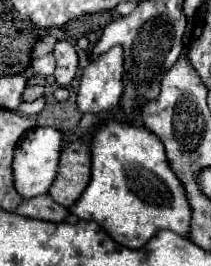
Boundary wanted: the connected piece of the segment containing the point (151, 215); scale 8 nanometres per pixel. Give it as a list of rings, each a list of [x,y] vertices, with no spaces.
[[[110,119],[92,133],[90,151],[92,177],[70,213],[78,219],[96,221],[116,243],[128,249],[144,247],[162,229],[188,235],[192,211],[184,187],[168,165],[162,141],[152,131],[144,125]]]

